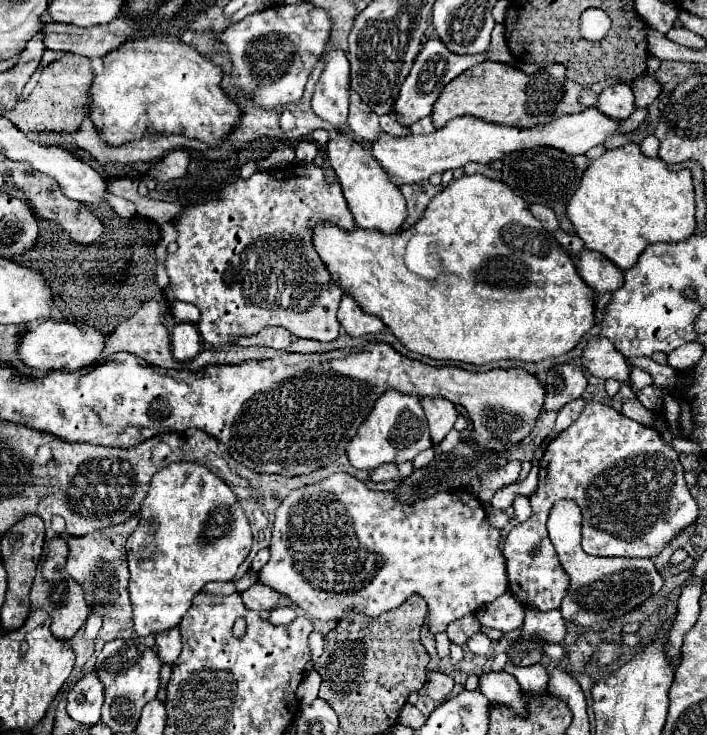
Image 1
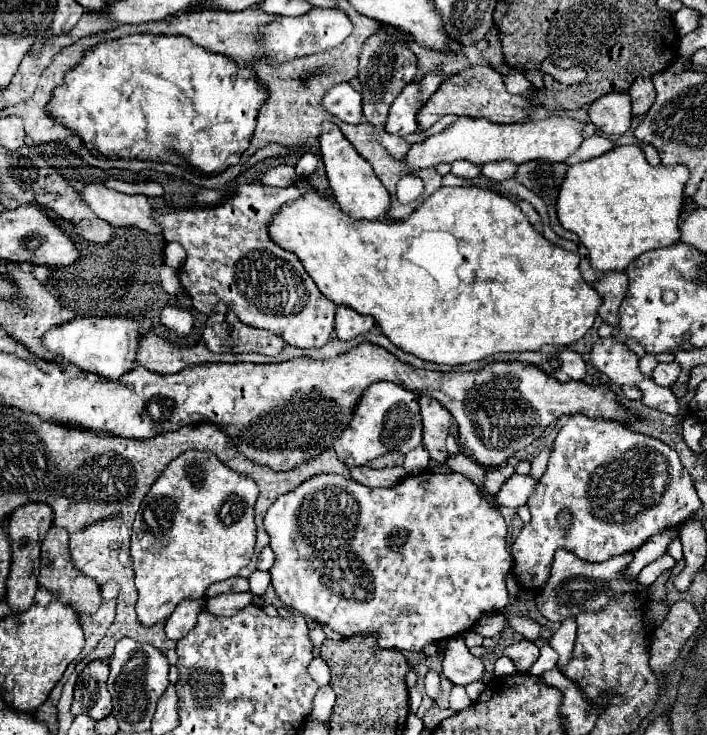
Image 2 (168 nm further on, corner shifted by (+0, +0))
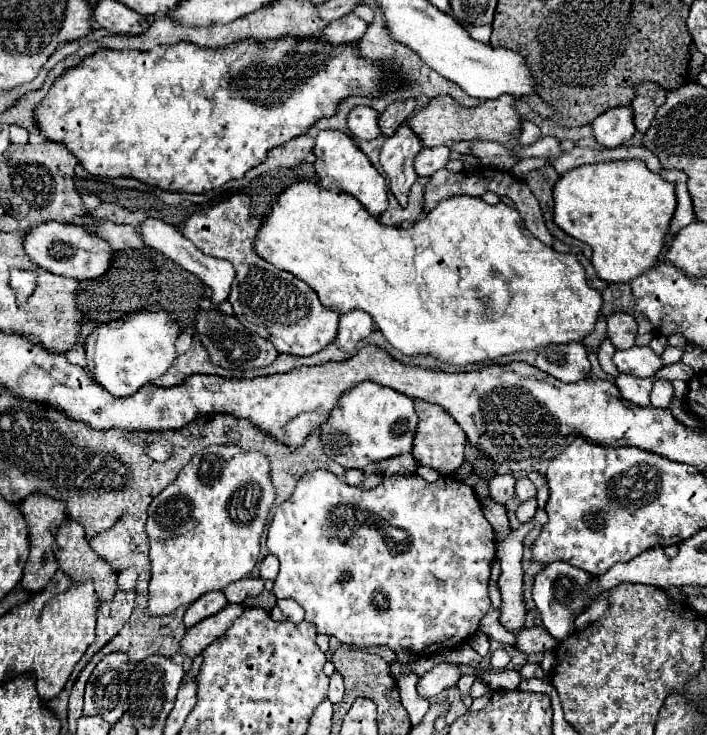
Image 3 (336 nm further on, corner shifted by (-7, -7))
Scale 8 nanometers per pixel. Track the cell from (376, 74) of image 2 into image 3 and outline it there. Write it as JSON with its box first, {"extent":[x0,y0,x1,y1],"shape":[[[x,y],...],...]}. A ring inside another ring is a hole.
{"extent":[379,100,417,136],"shape":[[[405,100],[405,102],[391,104],[379,116],[379,126],[381,126],[383,136],[393,136],[393,132],[397,132],[397,128],[415,112],[415,106],[417,106],[415,100]]]}

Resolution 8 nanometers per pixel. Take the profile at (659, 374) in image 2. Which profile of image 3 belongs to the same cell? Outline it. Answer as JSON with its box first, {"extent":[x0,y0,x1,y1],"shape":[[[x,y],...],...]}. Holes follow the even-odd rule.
{"extent":[651,380,673,408],"shape":[[[655,380],[653,390],[651,390],[651,406],[655,408],[669,408],[669,402],[673,398],[673,386],[667,380]]]}

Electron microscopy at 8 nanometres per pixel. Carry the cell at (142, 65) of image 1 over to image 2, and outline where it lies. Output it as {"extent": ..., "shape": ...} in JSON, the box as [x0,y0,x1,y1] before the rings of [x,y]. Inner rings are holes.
{"extent":[48,33,266,173],"shape":[[[142,33],[98,43],[90,49],[82,63],[74,67],[66,75],[66,81],[54,91],[48,113],[60,125],[76,131],[86,147],[104,157],[186,163],[202,173],[220,173],[236,165],[240,155],[248,149],[256,115],[264,99],[266,91],[258,87],[252,69],[238,67],[232,59],[210,53],[182,35]],[[164,150],[171,150],[175,155],[168,156]]]}

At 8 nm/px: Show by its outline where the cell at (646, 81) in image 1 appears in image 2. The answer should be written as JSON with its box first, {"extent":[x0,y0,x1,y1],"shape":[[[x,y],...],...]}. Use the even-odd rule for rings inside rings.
{"extent":[628,77,656,115],"shape":[[[638,77],[634,81],[634,85],[628,89],[628,93],[632,99],[632,115],[646,113],[656,99],[656,89],[654,89],[650,77]]]}

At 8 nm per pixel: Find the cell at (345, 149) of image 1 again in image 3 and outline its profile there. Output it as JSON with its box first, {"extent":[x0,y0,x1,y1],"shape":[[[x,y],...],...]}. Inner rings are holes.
{"extent":[313,130,387,218],"shape":[[[321,130],[317,134],[313,154],[315,154],[315,172],[317,172],[321,186],[325,186],[325,188],[337,186],[337,188],[345,190],[347,194],[355,196],[365,206],[365,210],[375,218],[381,212],[385,212],[385,208],[387,208],[385,178],[377,172],[377,168],[369,162],[369,158],[359,150],[359,146],[345,132]]]}

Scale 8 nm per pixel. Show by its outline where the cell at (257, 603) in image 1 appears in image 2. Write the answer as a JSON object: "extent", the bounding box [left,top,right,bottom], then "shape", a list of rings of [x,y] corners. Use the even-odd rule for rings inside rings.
{"extent":[208,591,254,617],"shape":[[[244,591],[244,593],[226,593],[226,595],[210,599],[208,601],[208,609],[214,615],[230,617],[230,615],[238,613],[240,609],[244,609],[244,607],[248,607],[252,603],[254,603],[254,595],[250,591]]]}

